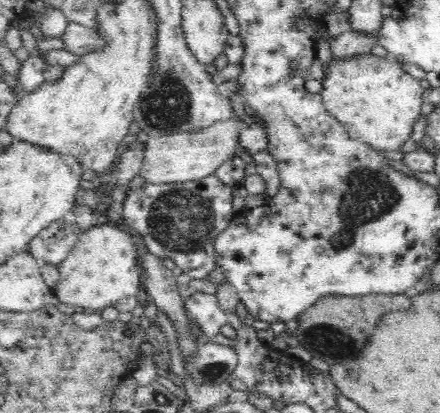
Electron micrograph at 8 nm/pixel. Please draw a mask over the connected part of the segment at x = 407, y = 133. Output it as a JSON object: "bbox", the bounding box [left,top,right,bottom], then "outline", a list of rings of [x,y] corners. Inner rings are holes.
{"bbox":[319,52,424,152],"outline":[[[370,52],[343,58],[334,56],[323,77],[321,90],[319,95],[322,97],[323,105],[328,113],[347,129],[350,139],[359,140],[380,152],[402,149],[405,141],[412,136],[413,125],[420,117],[424,102],[424,87],[420,85],[420,80],[406,73],[400,67],[400,62],[396,62],[391,57],[372,55]]]}

